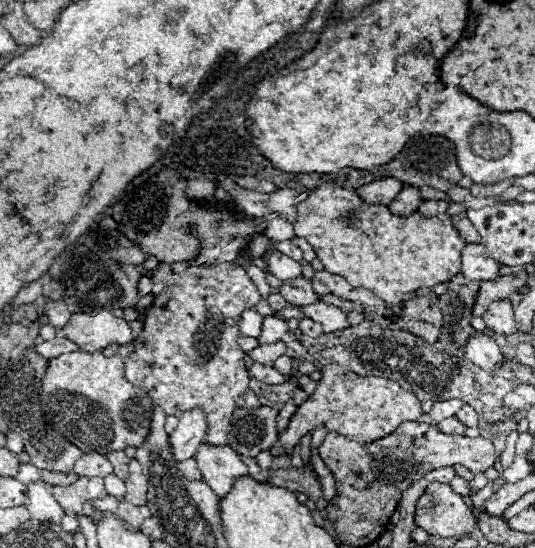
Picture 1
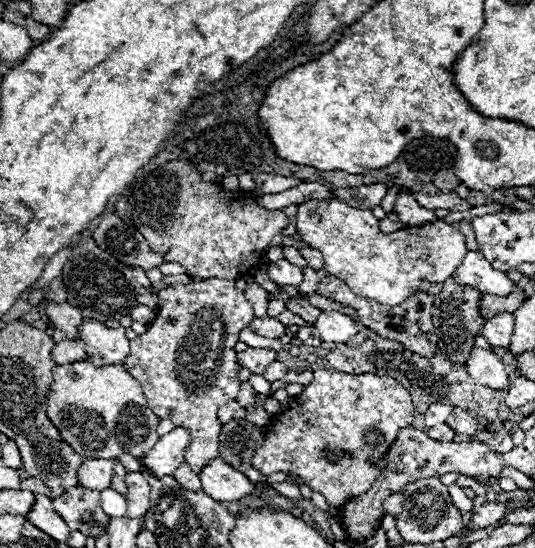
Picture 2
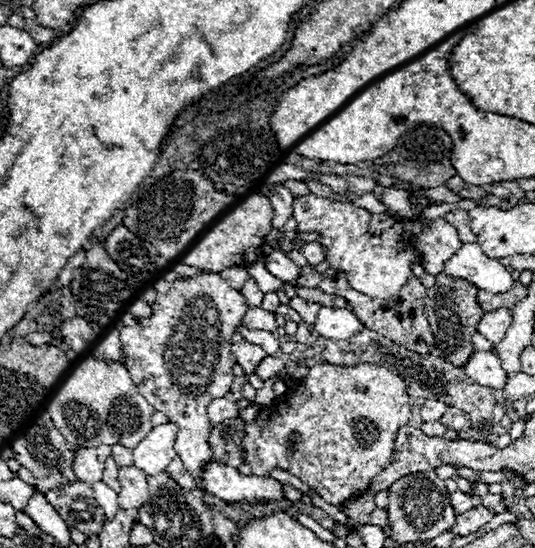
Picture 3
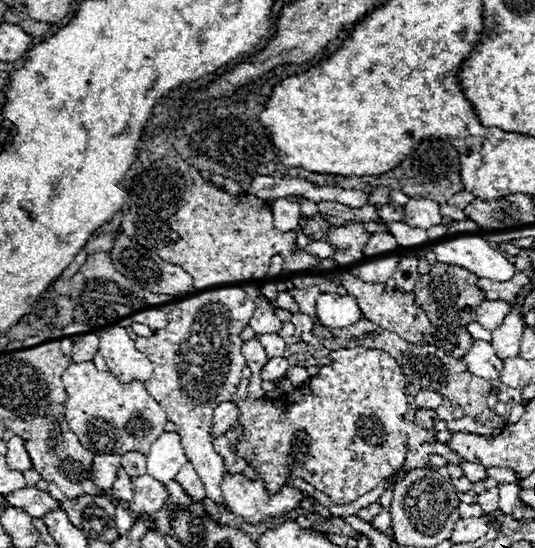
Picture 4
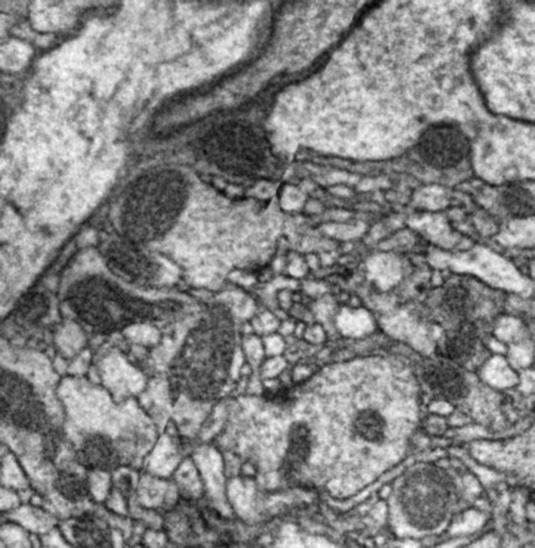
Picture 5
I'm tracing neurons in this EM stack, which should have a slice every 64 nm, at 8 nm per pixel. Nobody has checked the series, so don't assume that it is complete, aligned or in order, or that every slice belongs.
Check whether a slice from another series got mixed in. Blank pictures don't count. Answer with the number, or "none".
none

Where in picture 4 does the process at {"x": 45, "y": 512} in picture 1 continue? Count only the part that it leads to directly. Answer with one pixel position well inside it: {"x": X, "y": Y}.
{"x": 74, "y": 545}

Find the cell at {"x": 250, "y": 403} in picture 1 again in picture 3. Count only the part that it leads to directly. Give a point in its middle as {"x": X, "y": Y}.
{"x": 221, "y": 409}

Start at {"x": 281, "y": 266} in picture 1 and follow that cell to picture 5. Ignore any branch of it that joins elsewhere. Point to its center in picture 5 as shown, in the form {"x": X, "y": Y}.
{"x": 298, "y": 269}

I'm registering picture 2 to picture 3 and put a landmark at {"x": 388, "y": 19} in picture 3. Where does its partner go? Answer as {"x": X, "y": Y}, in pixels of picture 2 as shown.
{"x": 380, "y": 9}

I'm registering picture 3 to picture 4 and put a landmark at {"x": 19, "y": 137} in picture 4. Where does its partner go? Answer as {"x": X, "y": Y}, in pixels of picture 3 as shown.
{"x": 15, "y": 131}

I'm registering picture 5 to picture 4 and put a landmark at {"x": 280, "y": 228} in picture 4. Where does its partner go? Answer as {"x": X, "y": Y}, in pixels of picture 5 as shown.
{"x": 287, "y": 211}

